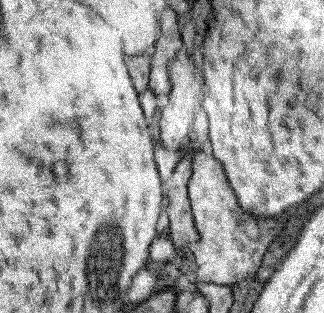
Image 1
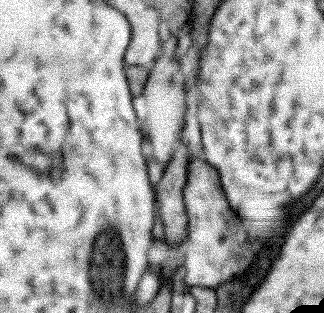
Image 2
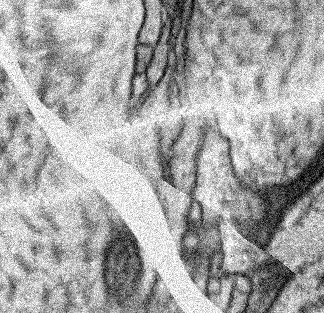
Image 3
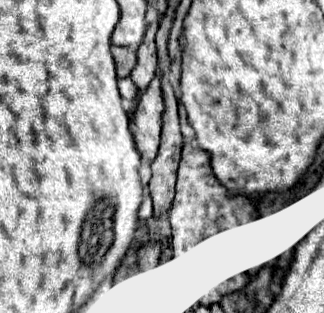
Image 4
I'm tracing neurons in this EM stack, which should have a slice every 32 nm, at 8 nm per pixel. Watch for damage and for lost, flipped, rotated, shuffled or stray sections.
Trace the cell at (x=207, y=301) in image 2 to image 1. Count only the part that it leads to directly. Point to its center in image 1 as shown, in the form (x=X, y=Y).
(x=220, y=296)

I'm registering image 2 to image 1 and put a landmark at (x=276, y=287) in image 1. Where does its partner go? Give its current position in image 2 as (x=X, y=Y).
(x=263, y=298)

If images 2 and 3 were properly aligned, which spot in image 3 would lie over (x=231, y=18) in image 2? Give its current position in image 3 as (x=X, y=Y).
(x=210, y=0)

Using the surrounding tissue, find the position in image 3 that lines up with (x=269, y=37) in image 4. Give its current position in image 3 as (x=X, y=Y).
(x=278, y=25)

